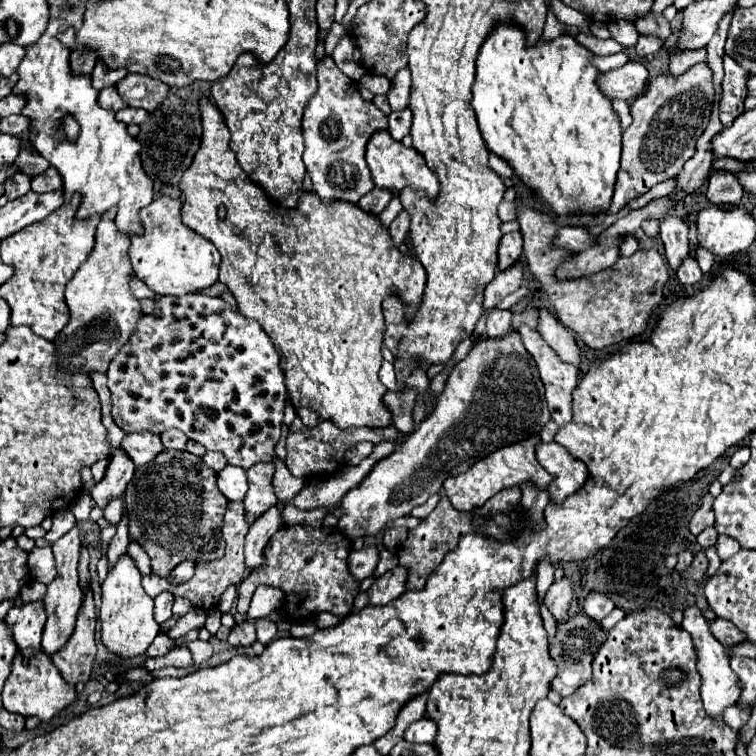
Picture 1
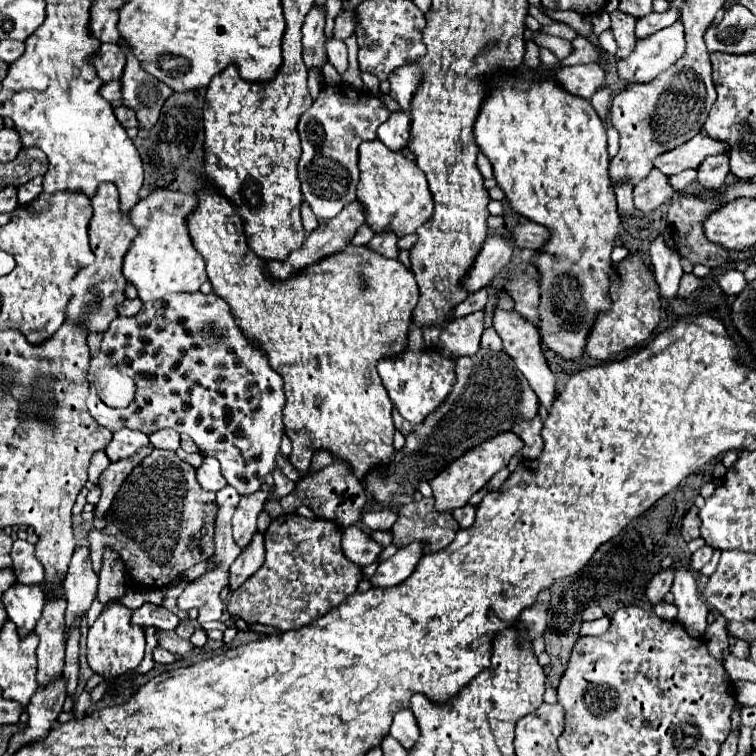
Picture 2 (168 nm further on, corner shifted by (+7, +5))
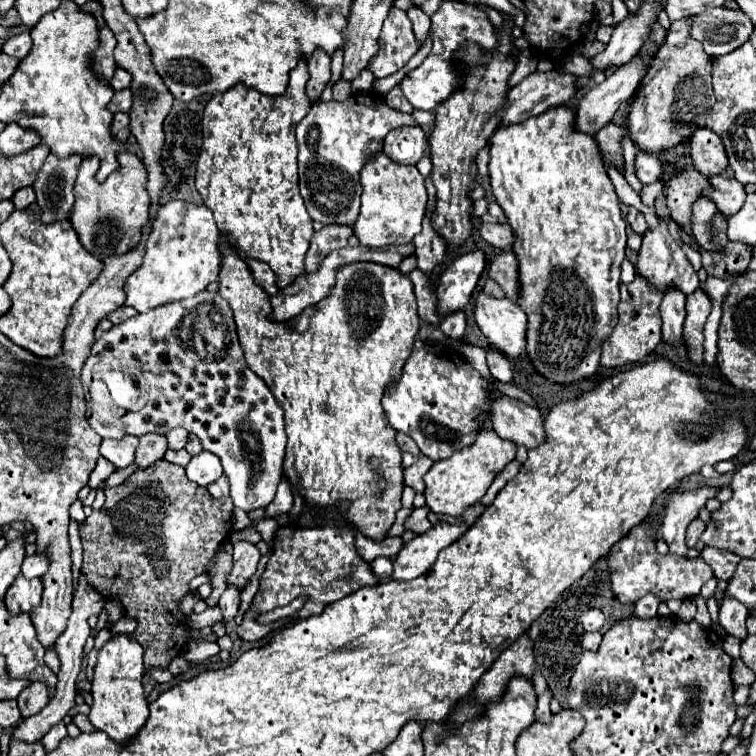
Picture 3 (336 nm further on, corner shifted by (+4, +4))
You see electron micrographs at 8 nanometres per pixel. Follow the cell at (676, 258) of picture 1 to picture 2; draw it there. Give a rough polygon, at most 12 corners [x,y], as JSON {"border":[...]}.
{"border":[[662,234],[650,244],[654,276],[672,300],[684,274],[680,254]]}

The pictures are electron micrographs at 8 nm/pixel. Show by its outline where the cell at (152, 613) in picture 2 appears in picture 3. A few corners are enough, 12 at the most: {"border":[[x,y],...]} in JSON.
{"border":[[121,617],[109,627],[111,635],[135,631],[135,623],[129,617]]}

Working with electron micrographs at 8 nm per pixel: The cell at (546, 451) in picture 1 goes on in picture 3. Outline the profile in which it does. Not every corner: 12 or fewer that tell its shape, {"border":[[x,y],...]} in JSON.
{"border":[[497,397],[493,431],[533,449],[545,441],[533,405]]}

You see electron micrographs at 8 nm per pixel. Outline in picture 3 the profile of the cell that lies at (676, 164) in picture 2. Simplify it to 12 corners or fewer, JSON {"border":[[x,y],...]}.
{"border":[[637,153],[635,175],[653,183],[665,173],[657,155]]}

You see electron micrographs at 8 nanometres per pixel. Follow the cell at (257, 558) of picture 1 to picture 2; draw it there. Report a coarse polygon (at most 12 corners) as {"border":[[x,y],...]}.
{"border":[[264,534],[230,566],[230,588],[236,590],[264,564]]}

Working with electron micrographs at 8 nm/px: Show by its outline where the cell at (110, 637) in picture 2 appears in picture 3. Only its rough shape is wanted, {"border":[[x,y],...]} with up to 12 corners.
{"border":[[143,647],[99,651],[89,721],[125,743],[145,725]]}

